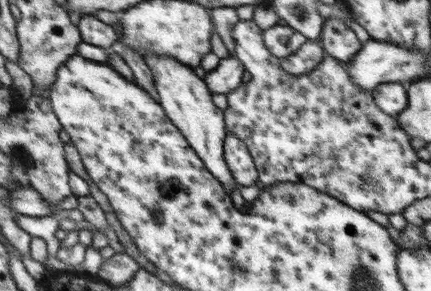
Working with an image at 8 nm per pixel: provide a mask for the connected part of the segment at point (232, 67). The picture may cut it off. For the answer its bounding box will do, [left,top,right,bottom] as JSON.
[205,54,246,96]

